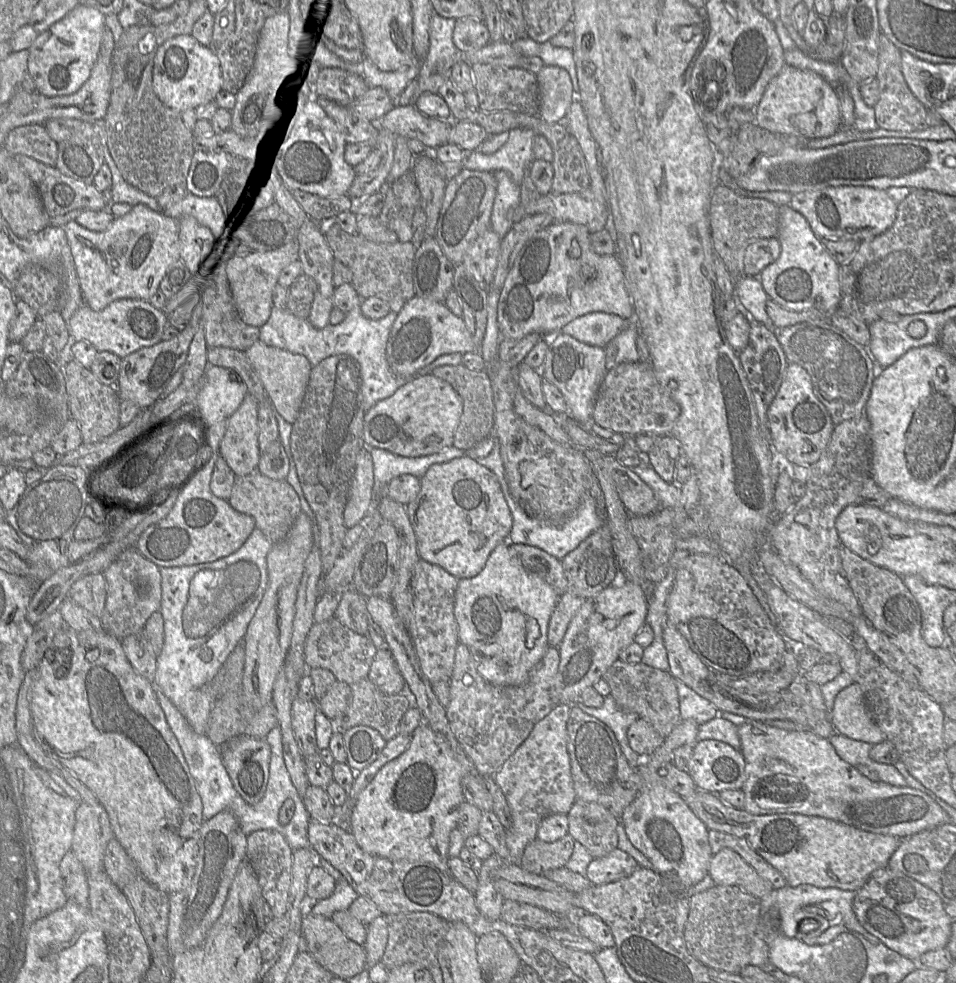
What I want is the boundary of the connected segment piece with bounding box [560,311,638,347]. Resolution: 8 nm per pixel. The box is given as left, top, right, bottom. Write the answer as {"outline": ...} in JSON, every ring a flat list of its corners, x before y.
{"outline":[[594,311,578,316,563,326,560,332,586,344,605,347,627,326,638,328,635,320,627,321,617,314]]}

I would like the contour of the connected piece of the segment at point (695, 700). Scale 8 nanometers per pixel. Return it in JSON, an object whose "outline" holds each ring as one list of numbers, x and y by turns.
{"outline":[[674,678,674,682,678,690,682,720,693,720,702,725,718,716,719,711,709,700,697,694,679,679]]}

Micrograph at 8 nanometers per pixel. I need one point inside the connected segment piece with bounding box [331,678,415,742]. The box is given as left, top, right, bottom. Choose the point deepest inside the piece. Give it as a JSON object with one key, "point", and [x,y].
{"point":[369,706]}

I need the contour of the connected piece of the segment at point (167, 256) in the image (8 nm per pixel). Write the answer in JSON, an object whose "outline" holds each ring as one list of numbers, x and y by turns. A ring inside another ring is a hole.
{"outline":[[144,204,134,205,129,213,115,217,107,229,91,231,76,220,63,226,74,258,85,303,94,311,101,311,119,299,148,300,159,288,169,267,180,258,179,220,156,212]]}

